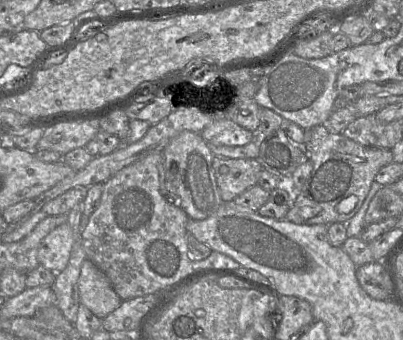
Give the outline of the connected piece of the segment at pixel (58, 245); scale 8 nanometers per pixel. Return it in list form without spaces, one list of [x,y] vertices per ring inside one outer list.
[[[68,223],[53,229],[40,243],[39,263],[54,273],[63,271],[69,261],[74,243],[74,232]]]

